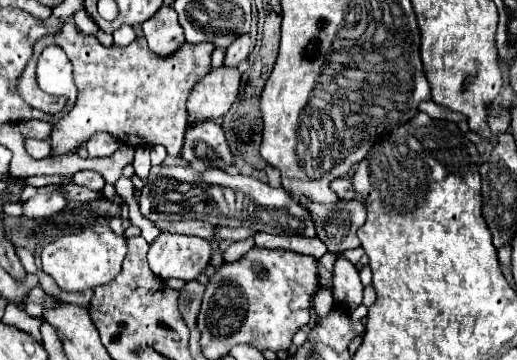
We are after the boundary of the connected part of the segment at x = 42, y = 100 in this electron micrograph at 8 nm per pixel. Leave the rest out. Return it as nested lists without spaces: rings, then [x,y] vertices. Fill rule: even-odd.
[[[64,22],[60,36],[42,38],[34,44],[34,54],[20,78],[18,90],[22,98],[32,106],[46,114],[58,114],[68,98],[66,96],[50,96],[40,90],[36,82],[36,68],[38,56],[46,46],[60,46],[72,66],[74,66],[74,80],[78,86],[78,100],[74,108],[54,126],[52,130],[52,148],[54,154],[74,152],[82,146],[92,134],[108,132],[116,140],[128,146],[154,146],[162,144],[170,156],[180,152],[182,136],[188,122],[188,108],[186,100],[190,88],[210,72],[210,54],[214,44],[190,44],[184,42],[176,52],[170,56],[158,56],[148,50],[144,38],[136,38],[128,46],[102,46],[96,36],[88,36],[76,32],[72,22]]]

